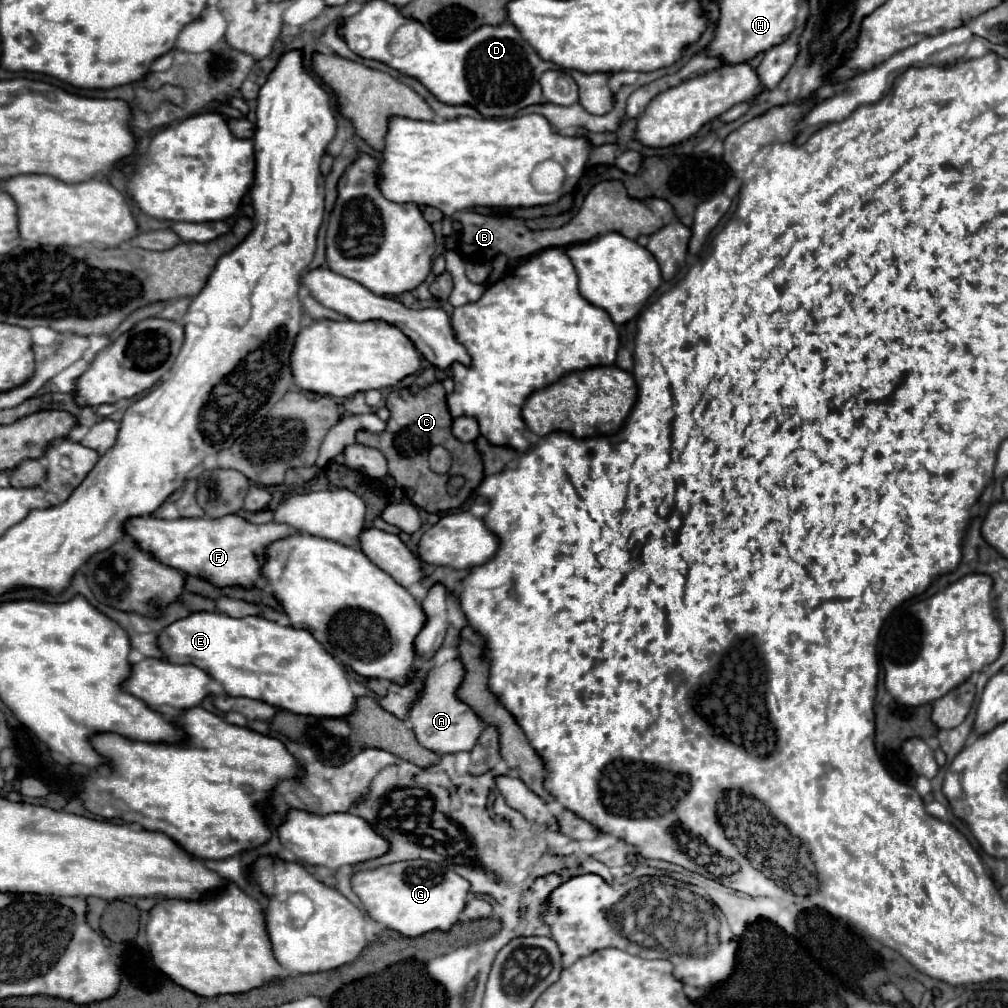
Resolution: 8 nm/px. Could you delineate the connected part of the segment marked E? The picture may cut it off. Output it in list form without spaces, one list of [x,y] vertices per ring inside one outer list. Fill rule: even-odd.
[[[191,613],[187,619],[175,621],[159,635],[159,647],[165,653],[167,661],[191,663],[207,671],[233,697],[259,699],[291,713],[333,719],[343,719],[343,715],[351,715],[351,707],[355,707],[357,695],[349,687],[345,665],[339,663],[339,659],[335,659],[329,651],[323,651],[323,645],[309,631],[303,629],[281,627],[279,623],[263,617],[233,619],[223,613]]]

